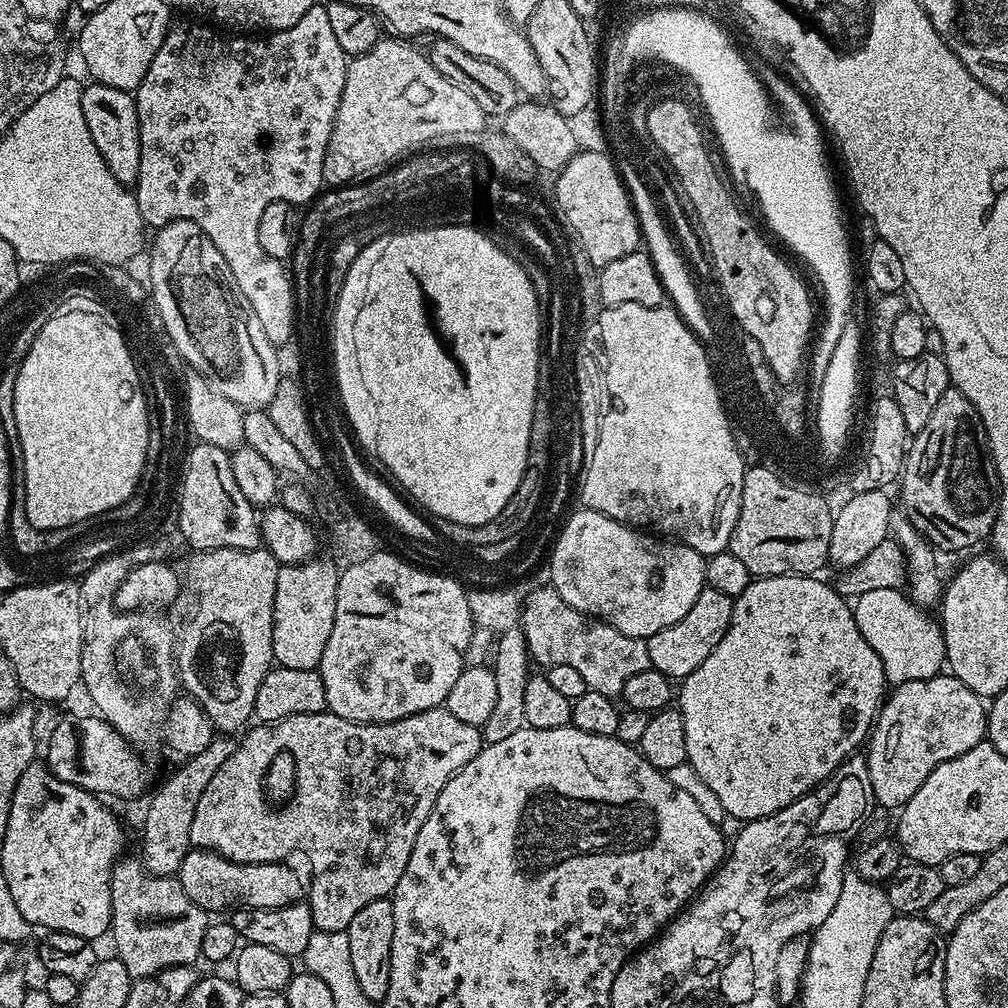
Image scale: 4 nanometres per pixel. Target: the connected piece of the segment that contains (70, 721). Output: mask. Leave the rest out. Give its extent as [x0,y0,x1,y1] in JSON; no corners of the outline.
[48,714,152,800]

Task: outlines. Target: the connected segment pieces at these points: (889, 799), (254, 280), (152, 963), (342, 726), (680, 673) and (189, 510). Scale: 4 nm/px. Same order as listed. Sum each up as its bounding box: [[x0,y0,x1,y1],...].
[[866,674,988,810],[134,3,350,346],[110,858,210,978],[190,706,485,932],[648,587,733,682],[180,443,261,552]]

